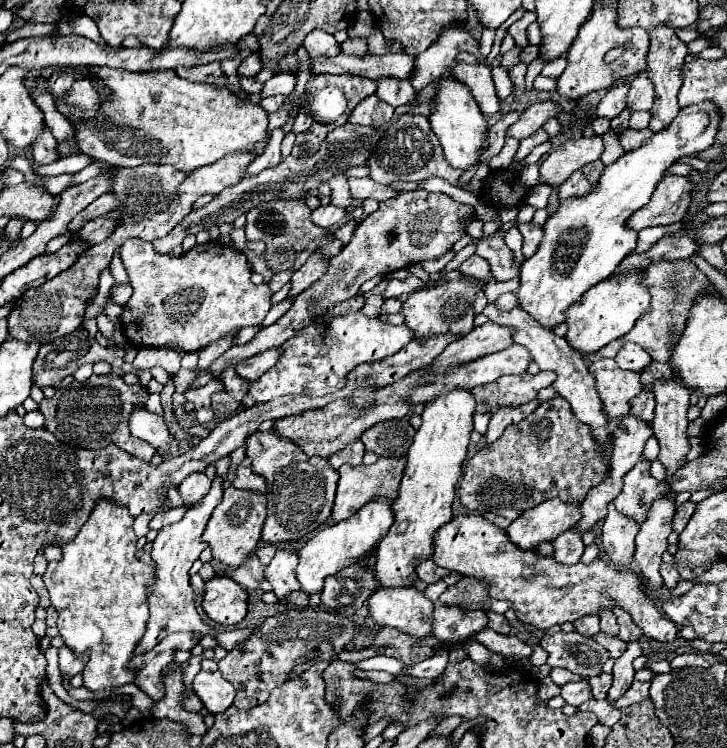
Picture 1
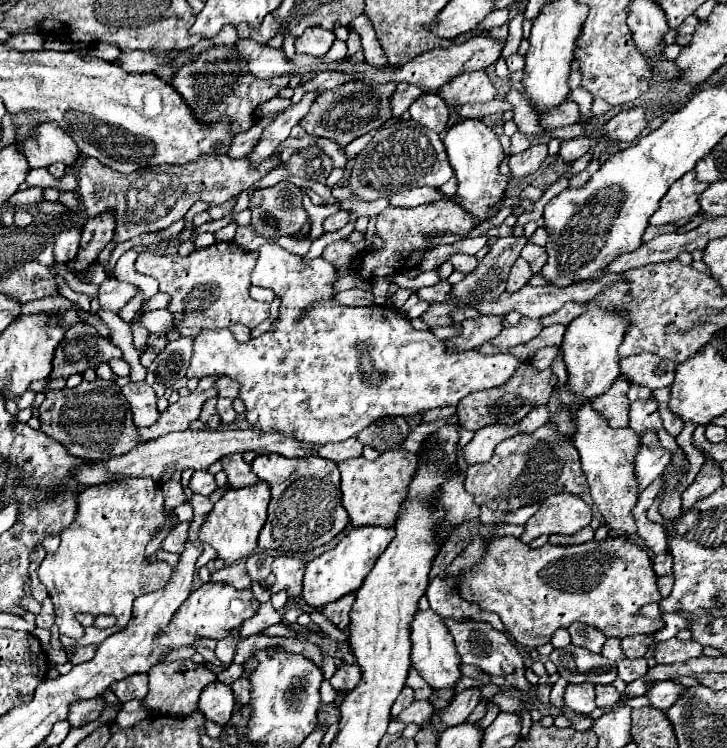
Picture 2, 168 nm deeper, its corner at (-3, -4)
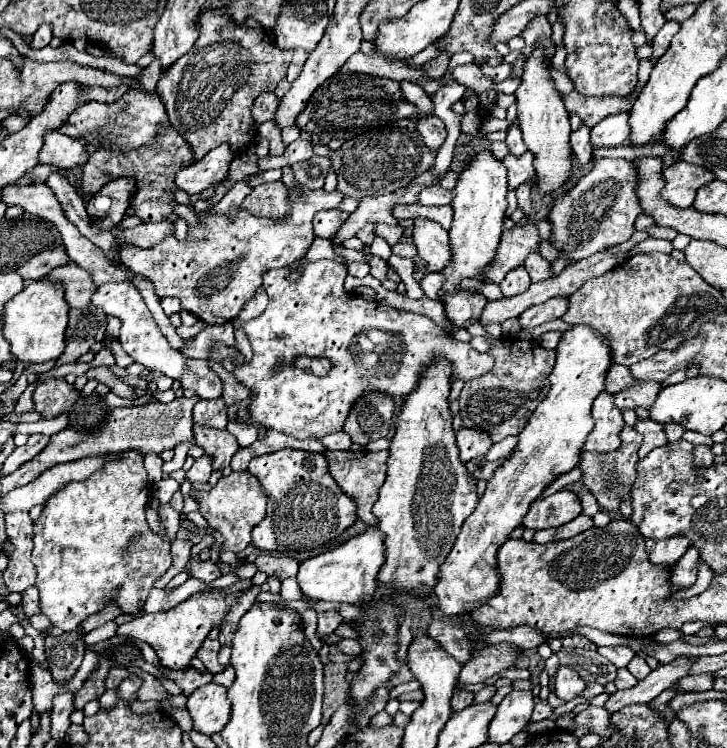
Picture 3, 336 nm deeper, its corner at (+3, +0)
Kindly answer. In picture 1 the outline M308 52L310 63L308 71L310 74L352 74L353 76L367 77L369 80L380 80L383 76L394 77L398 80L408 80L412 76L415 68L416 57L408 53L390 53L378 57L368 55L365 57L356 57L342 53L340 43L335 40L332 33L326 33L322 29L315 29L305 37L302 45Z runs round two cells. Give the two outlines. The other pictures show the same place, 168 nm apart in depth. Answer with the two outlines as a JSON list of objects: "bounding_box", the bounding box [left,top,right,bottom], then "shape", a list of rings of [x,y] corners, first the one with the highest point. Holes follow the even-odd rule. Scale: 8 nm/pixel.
[{"bounding_box":[302,29,342,62],"shape":[[[315,29],[305,37],[302,45],[308,52],[310,61],[315,62],[318,58],[336,57],[342,53],[340,43],[335,40],[332,33],[326,33],[322,29]]]},{"bounding_box":[310,53,416,80],"shape":[[[345,53],[336,57],[318,58],[310,61],[310,74],[352,74],[353,76],[367,77],[369,80],[380,80],[383,76],[394,77],[398,80],[408,80],[415,68],[416,57],[408,53],[390,53],[378,57],[368,55],[356,57]]]}]

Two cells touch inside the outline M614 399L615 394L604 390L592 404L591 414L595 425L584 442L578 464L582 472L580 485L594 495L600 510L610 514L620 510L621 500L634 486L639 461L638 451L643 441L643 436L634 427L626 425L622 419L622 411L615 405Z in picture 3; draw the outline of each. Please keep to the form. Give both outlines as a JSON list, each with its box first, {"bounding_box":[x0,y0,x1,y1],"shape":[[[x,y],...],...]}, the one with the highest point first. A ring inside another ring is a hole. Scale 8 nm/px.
[{"bounding_box":[583,390,626,452],"shape":[[[606,390],[596,397],[591,409],[595,425],[584,442],[583,450],[610,452],[620,447],[619,433],[626,423],[622,419],[622,411],[615,405],[614,399],[615,394]]]},{"bounding_box":[578,425,643,514],"shape":[[[625,425],[619,433],[621,445],[615,451],[595,452],[583,450],[580,452],[578,467],[582,472],[580,485],[592,493],[600,510],[610,514],[620,510],[621,500],[630,493],[636,479],[636,468],[639,461],[638,451],[642,445],[643,436],[630,425]]]}]

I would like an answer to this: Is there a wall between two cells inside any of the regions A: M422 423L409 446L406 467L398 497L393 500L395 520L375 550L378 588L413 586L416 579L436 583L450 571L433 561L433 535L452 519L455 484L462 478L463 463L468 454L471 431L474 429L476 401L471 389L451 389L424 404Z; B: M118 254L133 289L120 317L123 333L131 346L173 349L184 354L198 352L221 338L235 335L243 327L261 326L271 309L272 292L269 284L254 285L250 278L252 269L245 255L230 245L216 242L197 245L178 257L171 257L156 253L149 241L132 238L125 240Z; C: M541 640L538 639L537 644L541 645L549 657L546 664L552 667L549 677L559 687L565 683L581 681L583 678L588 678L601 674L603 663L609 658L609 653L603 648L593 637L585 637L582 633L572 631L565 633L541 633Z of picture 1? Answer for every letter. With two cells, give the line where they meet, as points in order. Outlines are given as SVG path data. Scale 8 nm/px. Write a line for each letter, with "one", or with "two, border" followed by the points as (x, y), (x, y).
A: two, border (431, 558), (425, 558), (415, 567), (415, 573), (418, 577)
B: one
C: two, border (552, 668), (554, 666), (561, 666), (583, 677)

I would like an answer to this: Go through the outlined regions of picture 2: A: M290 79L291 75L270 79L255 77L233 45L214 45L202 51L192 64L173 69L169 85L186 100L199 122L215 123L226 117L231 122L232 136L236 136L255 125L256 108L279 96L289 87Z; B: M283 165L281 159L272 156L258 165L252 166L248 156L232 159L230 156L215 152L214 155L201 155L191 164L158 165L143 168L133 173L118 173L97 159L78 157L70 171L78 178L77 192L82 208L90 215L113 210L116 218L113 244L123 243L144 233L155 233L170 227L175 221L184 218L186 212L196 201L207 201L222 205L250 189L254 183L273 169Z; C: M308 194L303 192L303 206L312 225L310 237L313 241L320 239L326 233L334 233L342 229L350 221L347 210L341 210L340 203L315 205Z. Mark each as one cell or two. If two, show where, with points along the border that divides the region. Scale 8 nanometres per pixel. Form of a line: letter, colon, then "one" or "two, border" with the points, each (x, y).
A: one
B: one
C: two, border (340, 210), (329, 215), (322, 222), (322, 228), (325, 231)

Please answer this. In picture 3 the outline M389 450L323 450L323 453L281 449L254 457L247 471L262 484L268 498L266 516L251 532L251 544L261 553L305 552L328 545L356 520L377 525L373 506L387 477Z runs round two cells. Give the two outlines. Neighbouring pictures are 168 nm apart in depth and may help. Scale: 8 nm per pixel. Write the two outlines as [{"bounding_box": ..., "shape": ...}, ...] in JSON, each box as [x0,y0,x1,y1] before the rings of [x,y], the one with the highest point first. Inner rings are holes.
[{"bounding_box":[247,449,358,555],"shape":[[[281,449],[254,457],[247,471],[260,480],[268,498],[266,516],[251,532],[251,544],[261,553],[289,555],[326,546],[358,520],[354,501],[339,489],[323,453]]]},{"bounding_box":[323,450,390,526],"shape":[[[323,450],[323,455],[327,459],[330,474],[338,483],[347,497],[354,501],[358,520],[367,526],[377,525],[378,518],[373,513],[373,506],[379,499],[379,491],[387,477],[387,461],[390,455],[389,450],[380,451],[350,451],[350,450]]]}]

